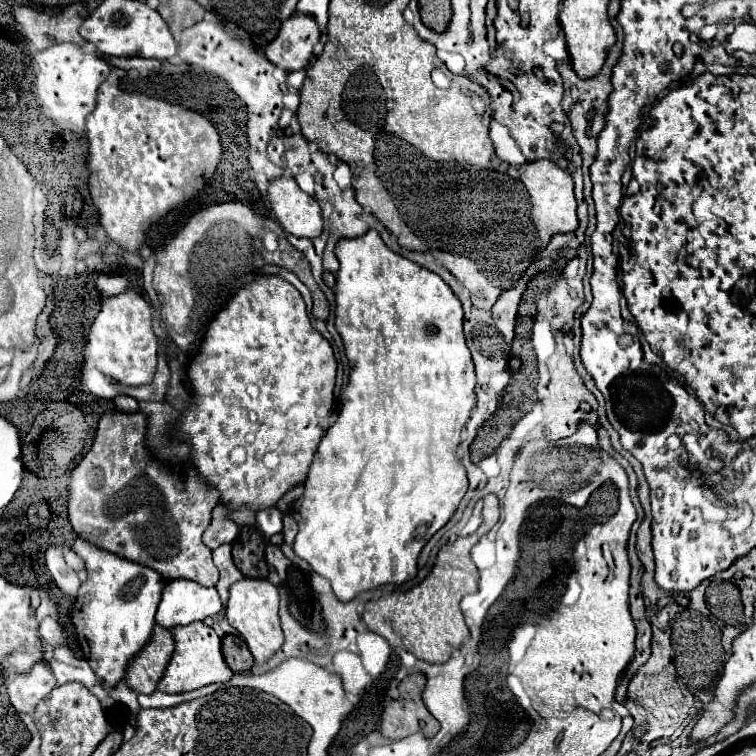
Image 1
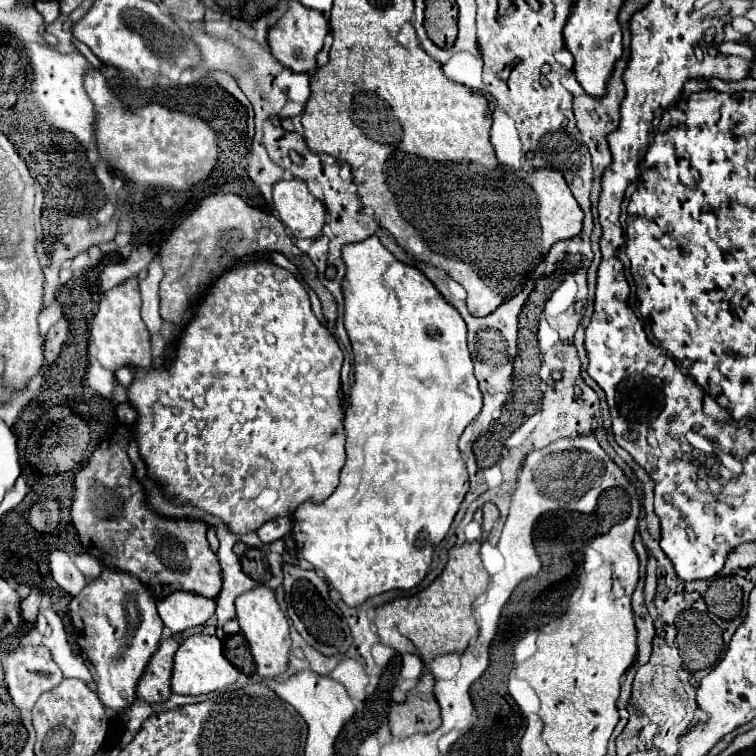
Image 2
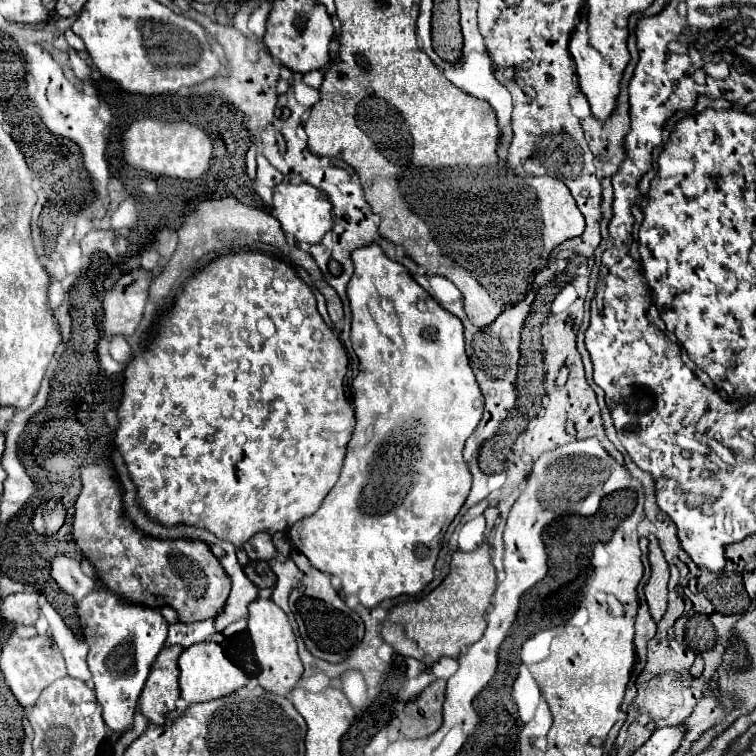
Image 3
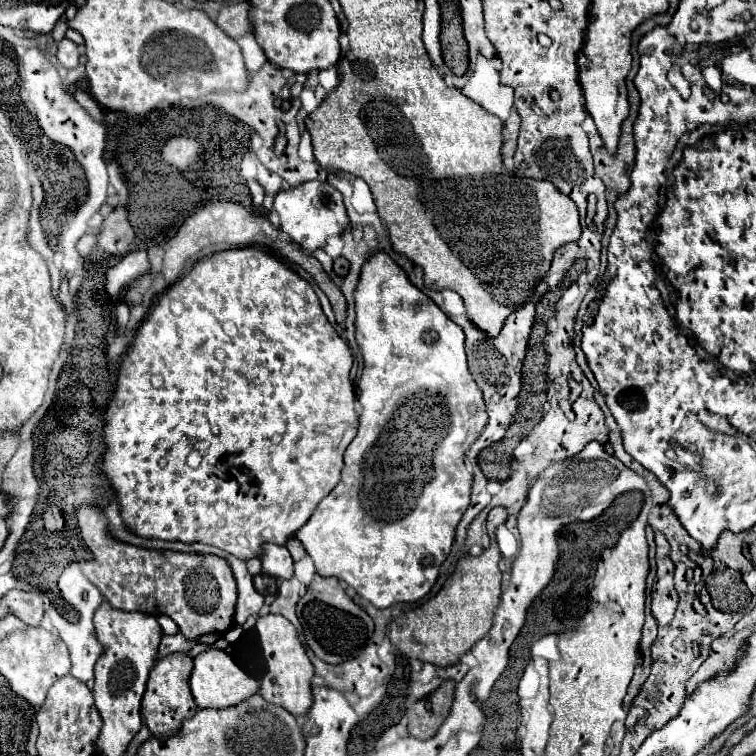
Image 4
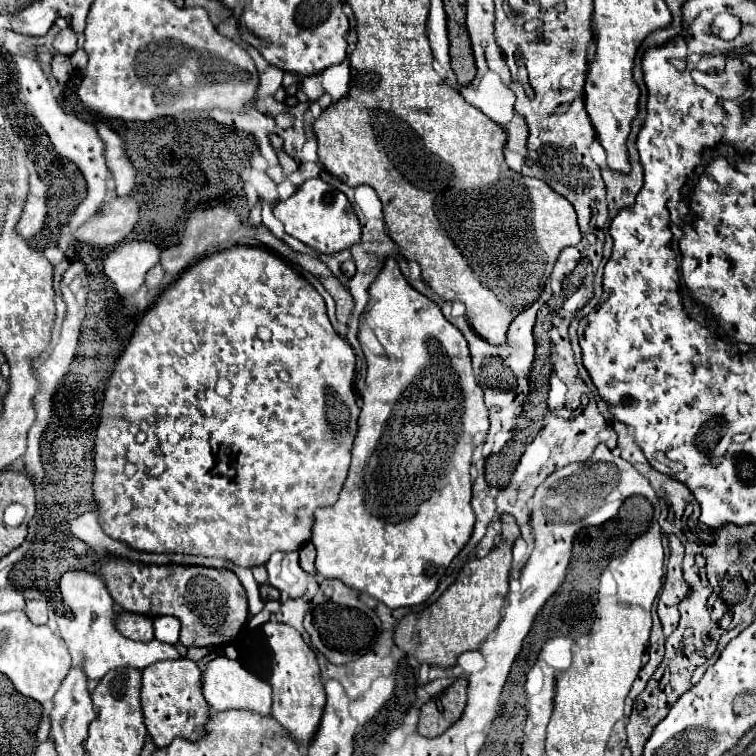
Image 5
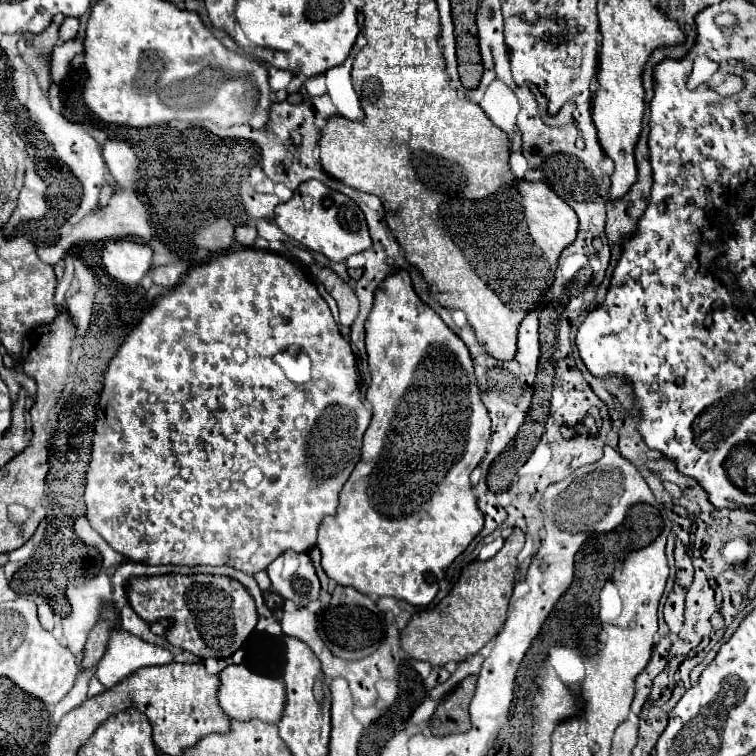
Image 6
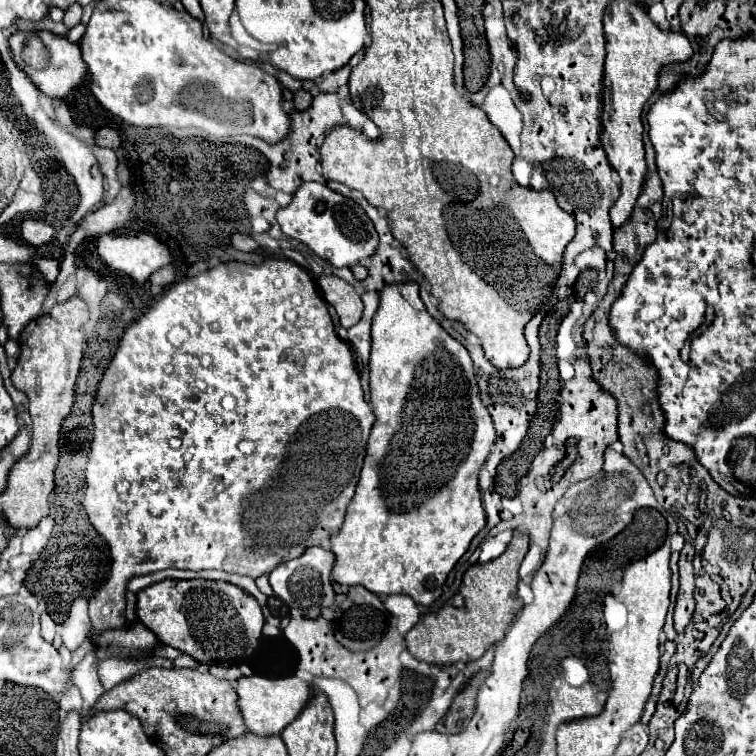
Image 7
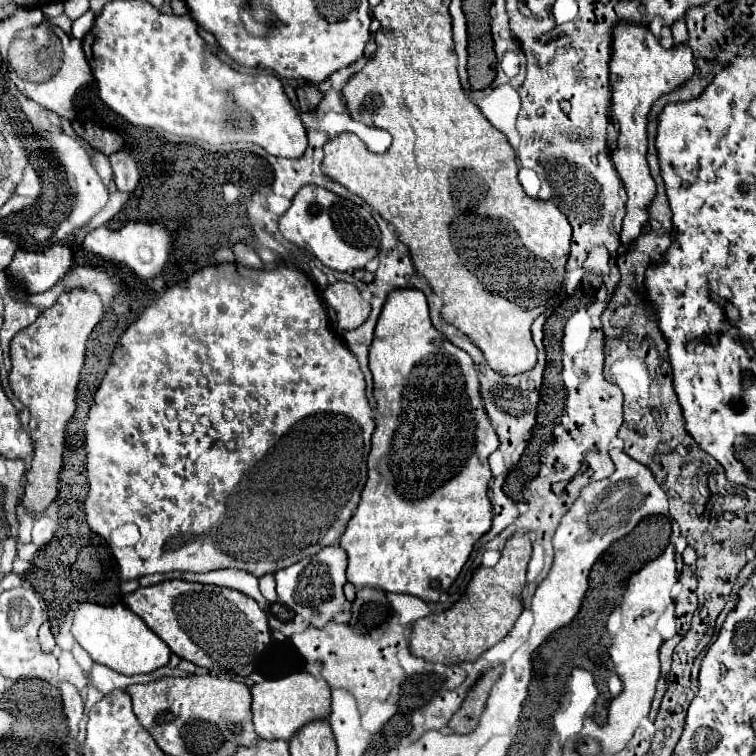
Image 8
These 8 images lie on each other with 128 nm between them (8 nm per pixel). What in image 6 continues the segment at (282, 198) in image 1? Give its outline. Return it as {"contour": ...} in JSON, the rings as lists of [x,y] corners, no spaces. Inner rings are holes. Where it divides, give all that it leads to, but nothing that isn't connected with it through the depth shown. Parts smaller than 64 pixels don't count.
{"contour":[[[318,180],[300,184],[288,202],[278,204],[274,222],[286,236],[302,242],[314,252],[324,254],[332,262],[344,262],[348,256],[364,252],[372,246],[372,238],[358,204],[332,188],[326,188]]]}

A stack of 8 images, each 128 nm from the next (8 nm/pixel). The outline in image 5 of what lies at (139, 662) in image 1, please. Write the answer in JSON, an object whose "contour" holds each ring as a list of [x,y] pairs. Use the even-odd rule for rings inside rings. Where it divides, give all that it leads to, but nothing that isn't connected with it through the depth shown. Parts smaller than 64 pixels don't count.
{"contour":[[[178,658],[178,660],[156,662],[144,668],[140,700],[142,700],[144,724],[158,748],[170,746],[174,738],[198,740],[198,736],[206,734],[206,720],[210,716],[210,708],[202,696],[202,670],[198,668],[196,662]]]}

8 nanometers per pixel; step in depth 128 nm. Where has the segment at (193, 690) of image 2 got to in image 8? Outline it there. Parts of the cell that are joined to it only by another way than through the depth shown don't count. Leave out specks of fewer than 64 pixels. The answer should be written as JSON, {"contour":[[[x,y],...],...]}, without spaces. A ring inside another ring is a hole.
{"contour":[[[296,672],[278,680],[264,680],[252,686],[252,712],[256,734],[264,740],[286,740],[314,720],[326,720],[330,716],[330,686],[320,676],[308,672]]]}

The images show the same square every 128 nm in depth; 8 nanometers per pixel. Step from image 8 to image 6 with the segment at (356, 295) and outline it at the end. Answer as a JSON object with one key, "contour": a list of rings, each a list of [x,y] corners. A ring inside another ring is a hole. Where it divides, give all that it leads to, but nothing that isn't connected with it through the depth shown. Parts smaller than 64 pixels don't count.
{"contour":[[[310,266],[310,274],[324,284],[328,294],[336,300],[338,310],[340,310],[340,324],[342,326],[352,326],[352,322],[358,316],[358,298],[354,290],[332,270],[320,268],[320,266]]]}

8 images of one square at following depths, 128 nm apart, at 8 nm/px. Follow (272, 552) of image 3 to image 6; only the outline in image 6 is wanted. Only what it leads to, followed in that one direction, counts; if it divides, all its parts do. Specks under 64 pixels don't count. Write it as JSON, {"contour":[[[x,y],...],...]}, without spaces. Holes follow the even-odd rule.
{"contour":[[[284,552],[270,566],[268,576],[272,590],[298,606],[306,606],[320,596],[320,580],[314,562],[304,552]]]}

